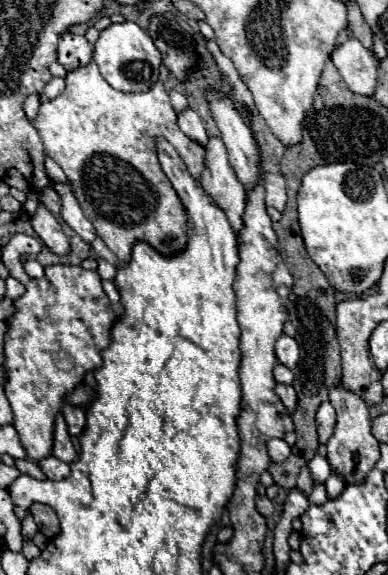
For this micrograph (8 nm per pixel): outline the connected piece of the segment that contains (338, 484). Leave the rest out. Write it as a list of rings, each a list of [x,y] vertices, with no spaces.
[[[331,472],[331,476],[327,478],[325,486],[327,486],[327,496],[333,498],[333,496],[337,496],[337,492],[341,492],[341,488],[345,486],[345,480],[343,480],[341,474],[333,474]]]

